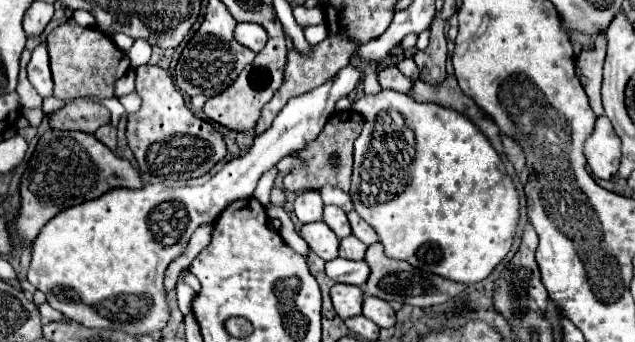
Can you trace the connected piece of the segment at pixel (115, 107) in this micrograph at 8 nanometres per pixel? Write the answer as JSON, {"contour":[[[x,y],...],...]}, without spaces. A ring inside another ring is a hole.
{"contour":[[[87,96],[87,98],[99,104],[103,104],[111,112],[110,122],[112,125],[114,125],[114,127],[118,124],[121,116],[125,113],[125,109],[122,106],[122,104],[119,102],[118,99],[114,97],[110,99],[103,99],[103,100],[94,96]]]}

